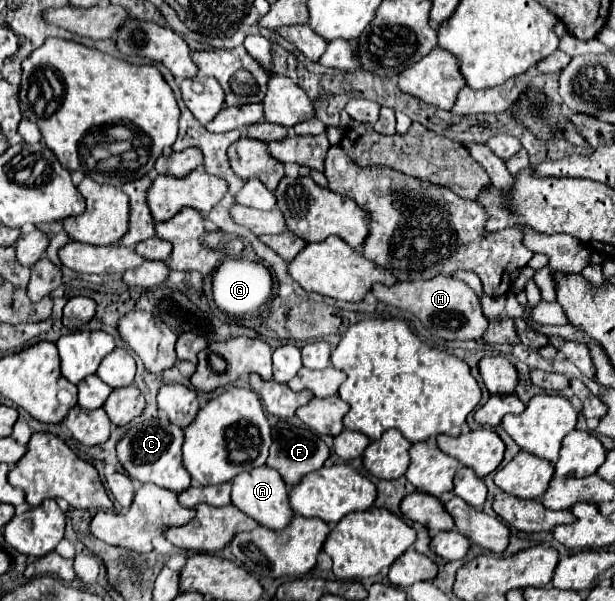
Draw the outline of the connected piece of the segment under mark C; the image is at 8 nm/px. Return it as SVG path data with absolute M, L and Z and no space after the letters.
M165 417L145 419L145 421L133 421L129 425L127 435L117 445L117 455L129 477L139 479L141 483L155 483L163 489L183 493L191 487L191 475L183 467L181 445L183 445L183 429L177 429Z

